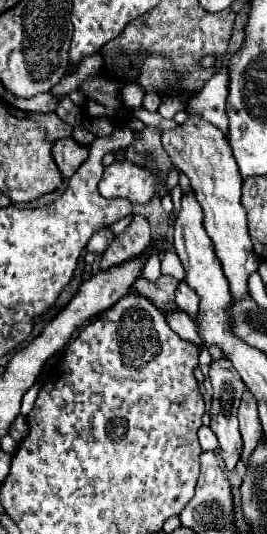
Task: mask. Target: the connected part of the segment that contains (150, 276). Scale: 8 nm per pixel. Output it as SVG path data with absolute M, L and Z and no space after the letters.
M157 252L151 254L143 270L142 275L144 278L146 278L148 281L156 280L161 275L160 264L161 254L157 254Z

